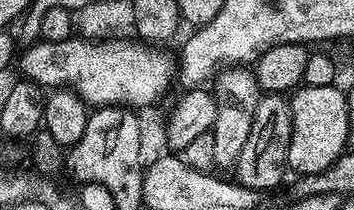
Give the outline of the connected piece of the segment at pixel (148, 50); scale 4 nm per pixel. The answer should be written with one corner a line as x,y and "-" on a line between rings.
70,38
61,42
51,42
40,39
38,42
31,42
27,49
22,49
17,60
17,68
20,68
22,75
30,80
32,84
46,86
55,90
60,86
71,87
79,97
86,100
88,105
99,106
104,103
103,92
97,85
91,84
91,80
103,80
106,76
124,76
127,81
123,84
123,96
128,105
151,104
167,87
173,84
173,60
158,50
156,47
148,46
143,42
136,42
134,39
101,39
94,42
91,39

